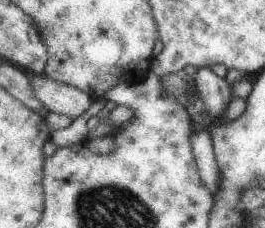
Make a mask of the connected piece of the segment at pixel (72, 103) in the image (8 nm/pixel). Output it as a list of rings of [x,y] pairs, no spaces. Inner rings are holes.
[[[27,73],[34,96],[45,109],[65,114],[72,119],[78,118],[92,102],[92,98],[79,88],[56,82],[43,75]]]

